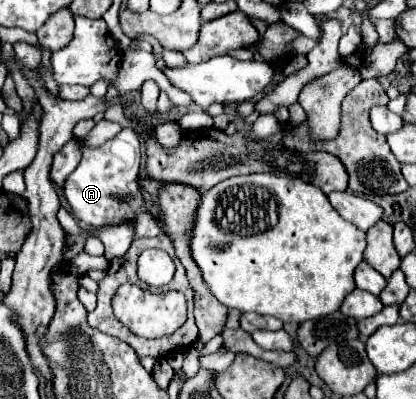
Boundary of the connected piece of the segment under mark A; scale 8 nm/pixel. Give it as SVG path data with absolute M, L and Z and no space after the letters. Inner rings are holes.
M124 128L116 138L104 142L98 148L90 148L80 142L80 150L82 160L64 186L64 194L72 208L74 218L78 218L88 226L136 222L136 236L158 236L162 232L158 220L142 208L142 196L138 188L138 170L142 152L136 132Z

